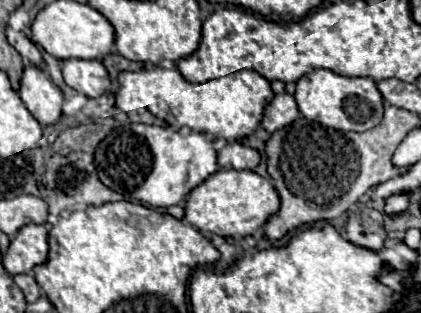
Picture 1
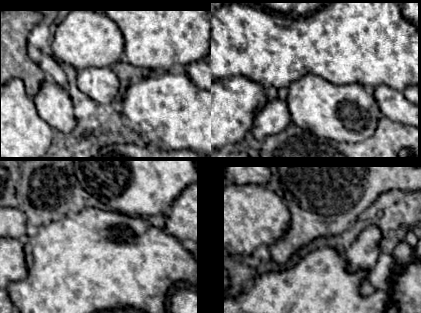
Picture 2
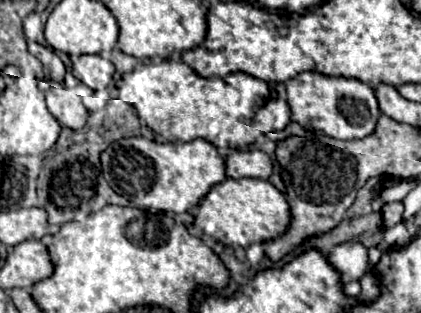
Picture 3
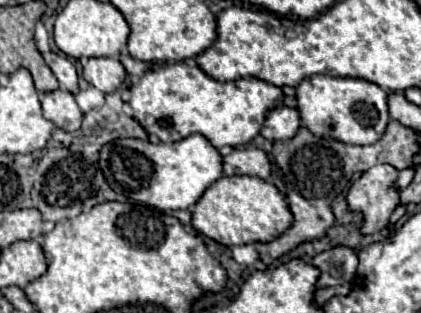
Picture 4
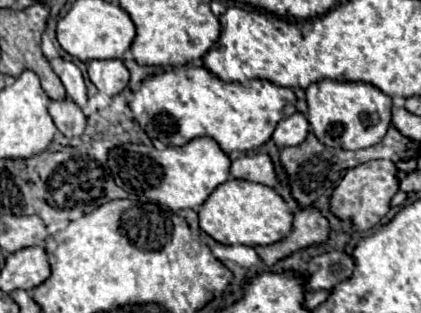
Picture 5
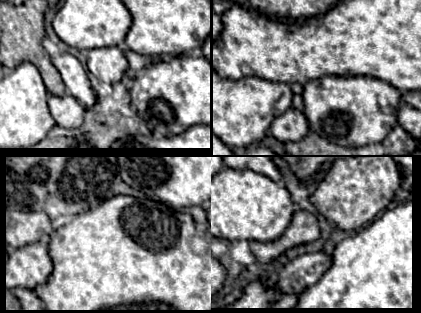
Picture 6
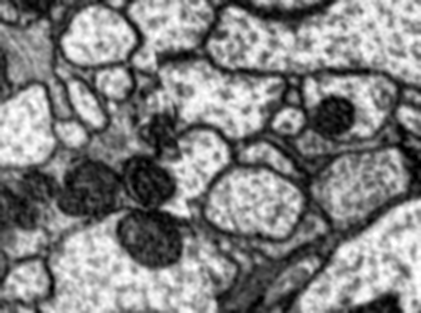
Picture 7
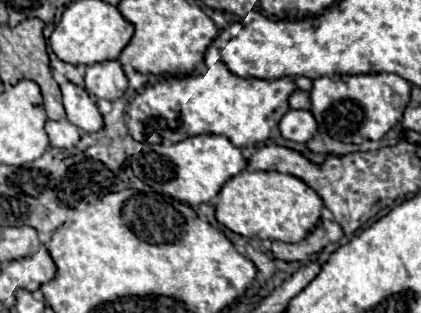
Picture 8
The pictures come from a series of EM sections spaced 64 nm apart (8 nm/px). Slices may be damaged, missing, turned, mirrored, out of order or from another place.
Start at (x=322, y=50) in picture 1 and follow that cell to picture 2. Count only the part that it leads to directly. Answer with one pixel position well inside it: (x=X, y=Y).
(x=361, y=39)

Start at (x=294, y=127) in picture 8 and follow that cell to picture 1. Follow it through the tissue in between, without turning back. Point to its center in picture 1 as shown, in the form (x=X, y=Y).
(x=282, y=110)

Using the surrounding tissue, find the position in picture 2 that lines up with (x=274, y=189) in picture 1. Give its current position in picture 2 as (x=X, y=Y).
(x=278, y=202)

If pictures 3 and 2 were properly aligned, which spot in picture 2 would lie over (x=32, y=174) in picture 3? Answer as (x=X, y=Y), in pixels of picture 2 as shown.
(x=10, y=176)

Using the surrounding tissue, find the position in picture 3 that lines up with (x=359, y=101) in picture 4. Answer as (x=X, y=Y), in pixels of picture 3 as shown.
(x=351, y=99)

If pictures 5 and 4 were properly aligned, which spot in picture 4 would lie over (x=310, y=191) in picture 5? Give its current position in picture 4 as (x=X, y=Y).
(x=315, y=190)

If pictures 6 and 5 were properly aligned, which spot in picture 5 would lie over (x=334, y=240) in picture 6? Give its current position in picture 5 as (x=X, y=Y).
(x=344, y=243)

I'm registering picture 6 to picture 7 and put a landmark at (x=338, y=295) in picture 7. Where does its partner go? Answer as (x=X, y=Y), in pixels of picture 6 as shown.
(x=331, y=299)

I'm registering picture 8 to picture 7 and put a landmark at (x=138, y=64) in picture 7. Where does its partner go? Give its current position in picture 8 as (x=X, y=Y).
(x=129, y=61)

